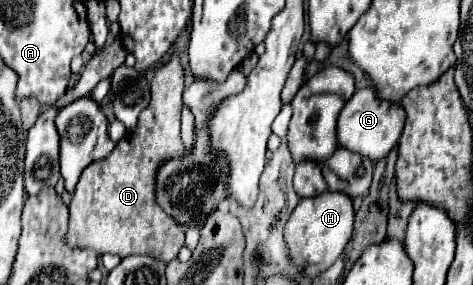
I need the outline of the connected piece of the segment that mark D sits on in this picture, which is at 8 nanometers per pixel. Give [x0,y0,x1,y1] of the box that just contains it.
[66,58,186,262]

